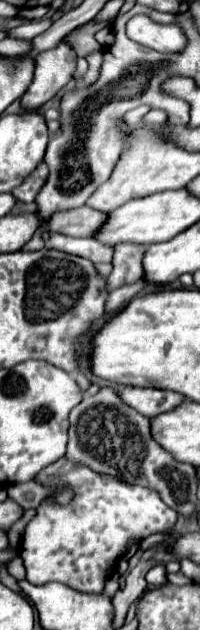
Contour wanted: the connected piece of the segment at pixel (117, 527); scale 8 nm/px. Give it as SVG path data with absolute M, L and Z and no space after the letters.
M66 457L44 467L44 471L36 475L36 483L44 483L44 487L52 487L52 491L66 489L68 485L74 495L66 505L44 499L26 525L24 543L20 541L18 553L26 567L26 581L32 585L56 581L76 591L102 593L104 581L114 573L116 561L126 551L128 541L162 533L178 519L178 513L162 503L156 491L94 473L82 463L72 463Z

